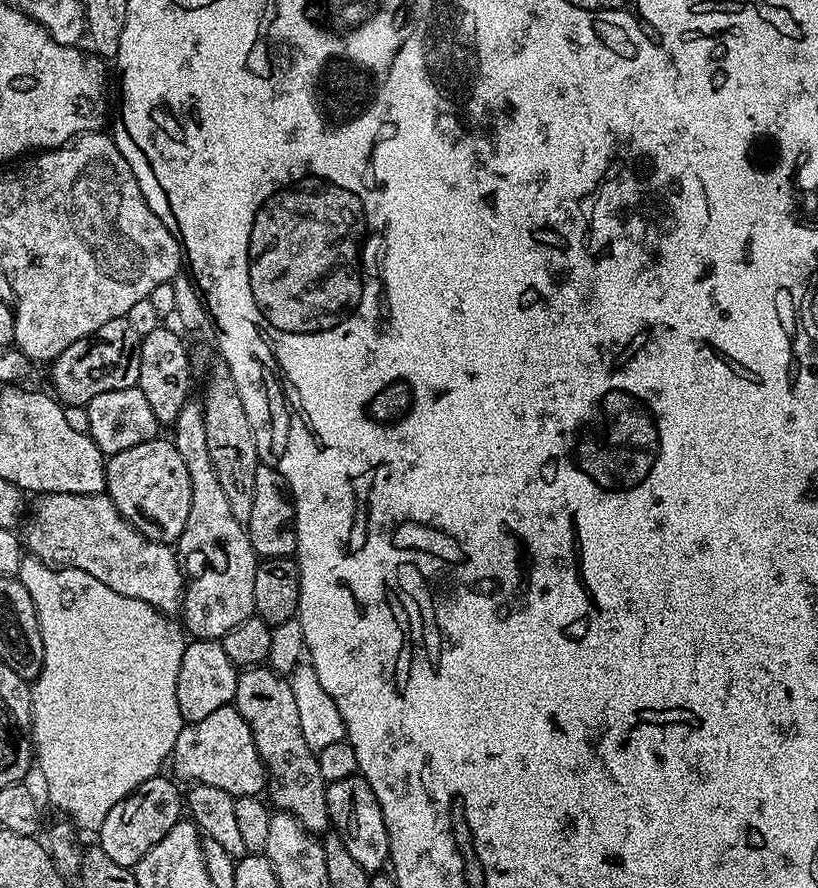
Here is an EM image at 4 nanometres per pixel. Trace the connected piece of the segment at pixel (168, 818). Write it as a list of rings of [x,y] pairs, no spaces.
[[[164,774],[151,776],[129,796],[119,800],[110,814],[106,814],[106,822],[102,822],[98,833],[98,846],[106,850],[106,855],[118,862],[118,866],[135,869],[136,863],[154,846],[158,846],[166,834],[170,834],[170,826],[181,820],[186,804],[182,792],[176,789],[177,781],[172,780],[167,780]]]

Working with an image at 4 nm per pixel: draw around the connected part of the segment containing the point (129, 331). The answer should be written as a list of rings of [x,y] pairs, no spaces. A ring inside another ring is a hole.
[[[127,318],[106,322],[99,330],[94,330],[86,338],[78,338],[56,360],[51,361],[52,388],[61,405],[85,405],[90,398],[98,398],[98,394],[106,394],[106,390],[126,390],[135,388],[140,383],[140,341],[137,331],[130,326]]]

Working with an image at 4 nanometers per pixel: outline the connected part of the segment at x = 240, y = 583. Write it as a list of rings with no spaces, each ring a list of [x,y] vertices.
[[[189,402],[182,406],[182,414],[178,414],[174,425],[174,443],[178,454],[182,454],[182,462],[186,462],[186,470],[190,474],[190,518],[186,518],[186,526],[178,541],[178,556],[182,561],[182,571],[186,577],[186,587],[182,601],[182,624],[195,639],[220,640],[234,626],[246,622],[256,611],[254,606],[254,574],[258,567],[256,551],[248,537],[245,525],[234,518],[230,511],[230,498],[222,491],[222,482],[218,482],[218,474],[214,470],[214,462],[210,462],[210,450],[206,450],[206,422],[201,405]]]

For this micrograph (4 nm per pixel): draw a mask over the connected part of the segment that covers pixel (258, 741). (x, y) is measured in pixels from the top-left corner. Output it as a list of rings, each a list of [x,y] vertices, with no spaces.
[[[267,666],[245,668],[236,678],[234,706],[238,714],[246,718],[246,726],[250,726],[254,734],[254,746],[258,746],[258,754],[264,760],[266,796],[271,807],[298,818],[308,832],[328,832],[328,784],[322,778],[322,770],[318,770],[316,752],[306,744],[305,735],[302,734],[298,705],[289,681]]]

